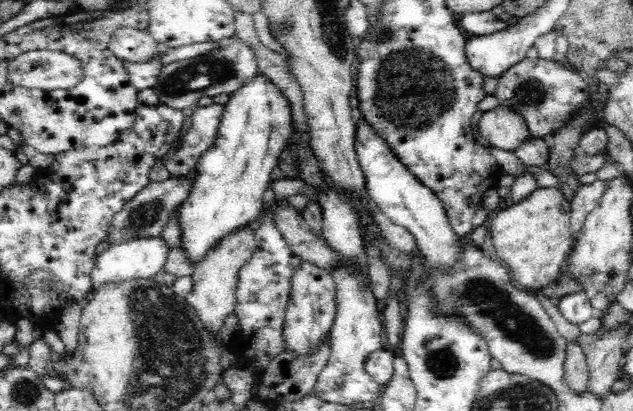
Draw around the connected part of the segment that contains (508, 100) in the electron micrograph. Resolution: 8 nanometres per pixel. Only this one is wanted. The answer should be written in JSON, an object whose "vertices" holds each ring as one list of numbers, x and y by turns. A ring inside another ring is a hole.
{"vertices":[[525,57,501,74,494,96,502,108,512,108,514,112,520,112,531,138,549,141,575,116,577,110,583,108,590,95,588,81,583,74,562,61]]}

